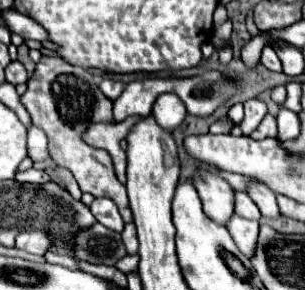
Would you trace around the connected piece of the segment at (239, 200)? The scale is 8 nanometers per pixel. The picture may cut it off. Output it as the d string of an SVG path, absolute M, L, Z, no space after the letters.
M235 191L235 213L245 219L257 219L257 221L261 219L257 205L243 191Z

